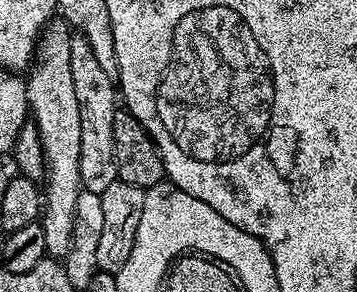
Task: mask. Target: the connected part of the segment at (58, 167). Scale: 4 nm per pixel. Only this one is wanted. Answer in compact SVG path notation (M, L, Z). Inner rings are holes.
M52 20L42 29L38 46L34 49L34 60L25 79L29 117L38 129L42 155L46 161L44 167L44 209L40 221L44 228L46 253L55 260L65 259L72 244L72 228L76 220L76 200L82 191L80 180L80 104L76 104L76 87L72 84L72 51L68 48L72 37L72 27L65 20Z

